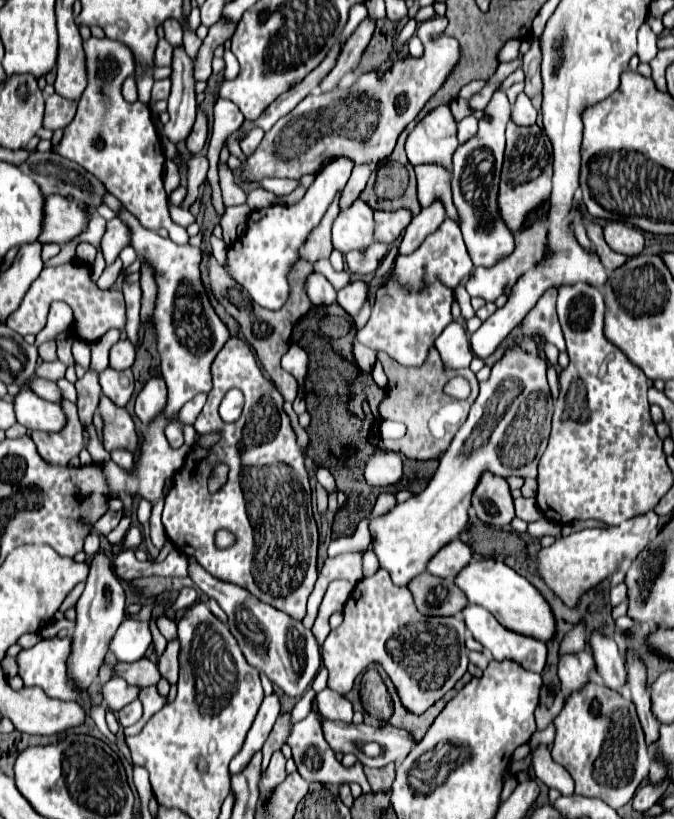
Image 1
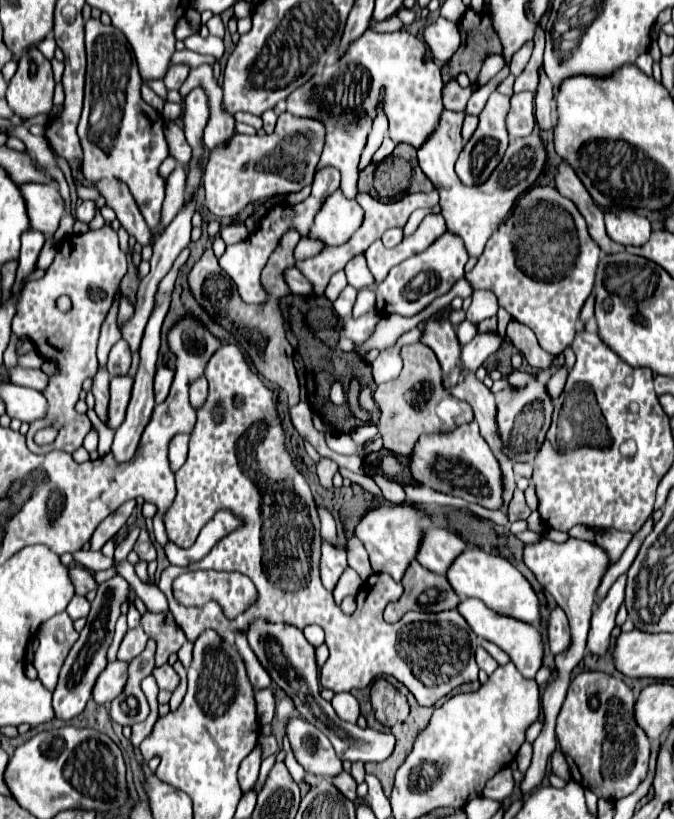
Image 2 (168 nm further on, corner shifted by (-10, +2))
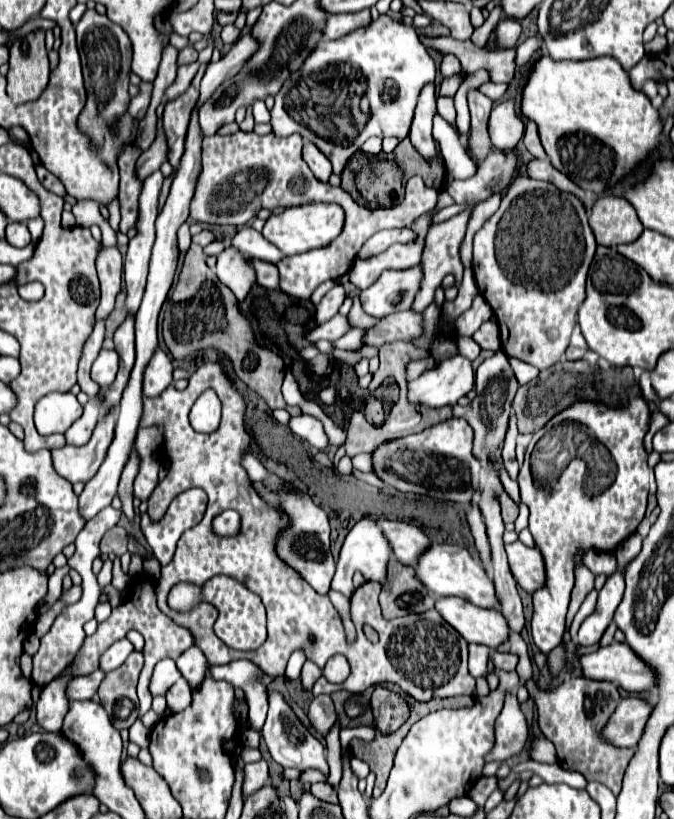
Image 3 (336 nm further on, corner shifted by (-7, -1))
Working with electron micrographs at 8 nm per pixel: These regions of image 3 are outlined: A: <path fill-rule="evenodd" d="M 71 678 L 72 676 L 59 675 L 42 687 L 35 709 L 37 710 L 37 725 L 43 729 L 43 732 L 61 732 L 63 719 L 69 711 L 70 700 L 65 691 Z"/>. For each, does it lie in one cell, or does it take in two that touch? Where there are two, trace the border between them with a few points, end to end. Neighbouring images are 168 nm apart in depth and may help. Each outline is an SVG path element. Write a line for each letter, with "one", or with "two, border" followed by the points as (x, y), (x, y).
A: one

